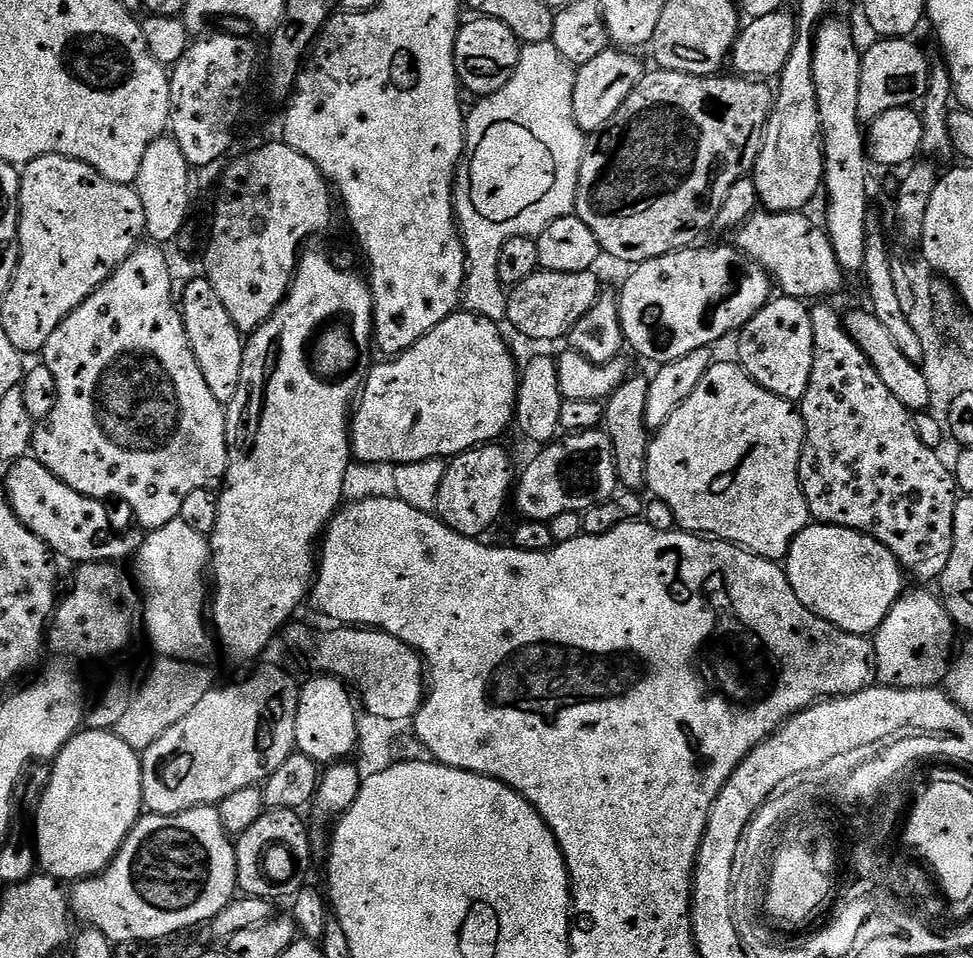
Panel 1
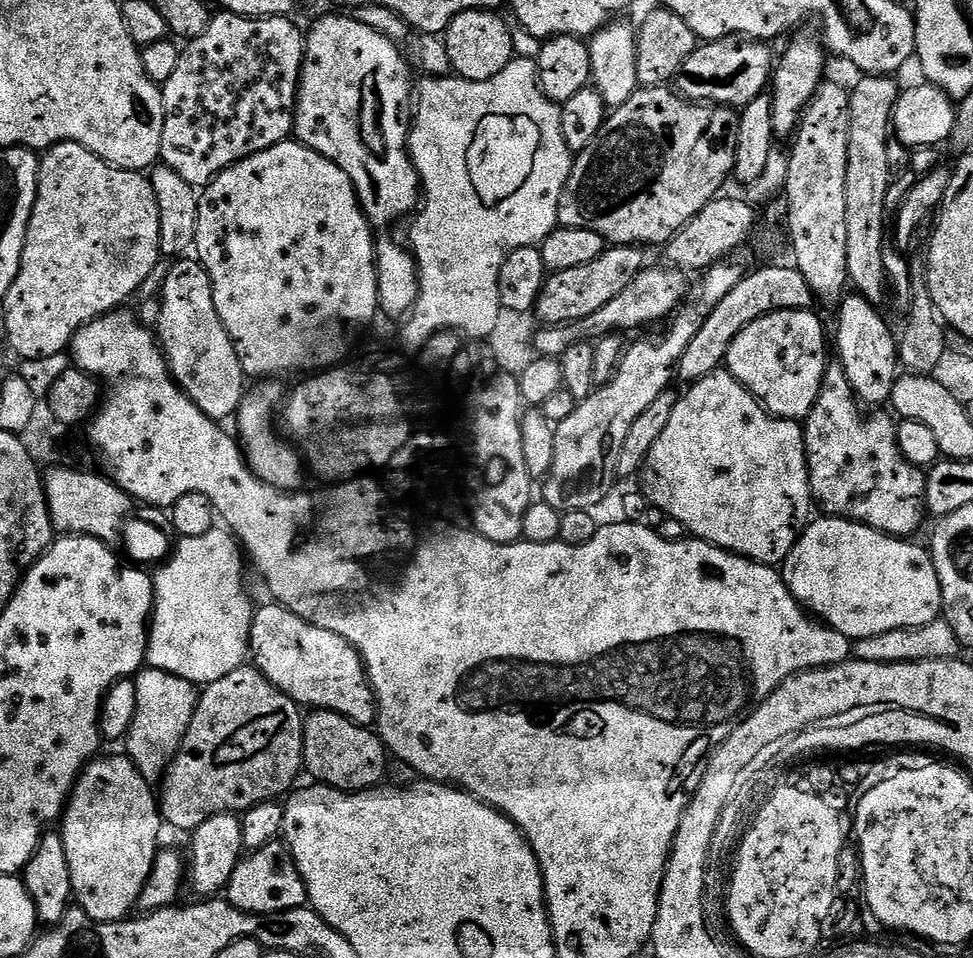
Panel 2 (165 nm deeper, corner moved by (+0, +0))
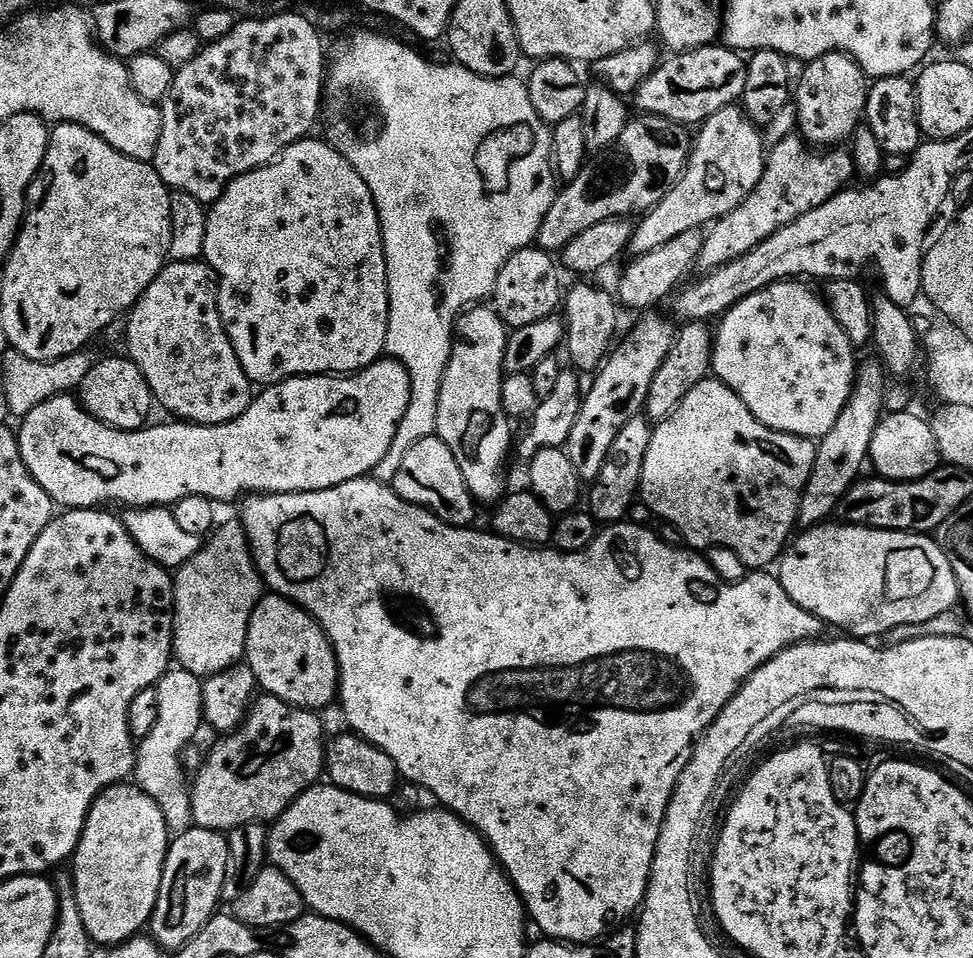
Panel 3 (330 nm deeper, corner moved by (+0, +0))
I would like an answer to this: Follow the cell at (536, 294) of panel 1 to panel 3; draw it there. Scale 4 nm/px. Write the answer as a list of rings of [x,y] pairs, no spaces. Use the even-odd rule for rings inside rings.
[[[731,104],[718,110],[718,114],[710,114],[710,118],[699,125],[697,132],[700,133],[691,141],[691,155],[684,173],[680,176],[680,181],[664,195],[662,202],[658,202],[651,210],[639,217],[640,225],[637,223],[633,227],[632,240],[628,243],[628,252],[633,257],[650,254],[650,250],[658,250],[658,246],[666,246],[666,242],[678,238],[678,234],[686,234],[686,230],[703,229],[705,226],[715,224],[726,214],[738,210],[738,206],[746,202],[754,186],[762,182],[766,159],[766,144],[764,148],[764,136],[760,133],[763,131],[744,113],[743,107]]]

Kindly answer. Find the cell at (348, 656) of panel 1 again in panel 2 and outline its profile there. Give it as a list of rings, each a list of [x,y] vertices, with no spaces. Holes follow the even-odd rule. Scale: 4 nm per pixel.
[[[268,602],[265,608],[255,609],[250,652],[255,667],[297,704],[309,704],[307,707],[312,710],[337,712],[356,724],[377,723],[378,705],[369,669],[360,649],[342,634],[313,624],[279,602]]]

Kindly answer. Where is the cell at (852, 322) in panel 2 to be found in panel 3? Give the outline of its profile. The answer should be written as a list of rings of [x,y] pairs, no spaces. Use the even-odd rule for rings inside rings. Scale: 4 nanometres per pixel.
[[[873,358],[859,365],[856,369],[856,381],[847,406],[838,414],[838,422],[830,429],[830,434],[820,437],[816,444],[814,466],[800,495],[800,514],[798,524],[807,530],[818,524],[831,521],[836,514],[838,502],[850,491],[853,484],[861,479],[860,472],[869,463],[870,442],[874,442],[874,430],[878,430],[885,415],[884,395],[886,393],[886,369],[879,359]]]

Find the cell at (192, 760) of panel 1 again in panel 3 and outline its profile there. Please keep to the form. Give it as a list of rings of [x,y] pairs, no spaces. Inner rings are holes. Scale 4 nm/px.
[[[261,695],[248,709],[244,723],[203,757],[190,784],[193,825],[227,834],[243,824],[279,818],[301,792],[325,775],[324,724],[316,716],[315,711],[295,708],[277,696]]]

